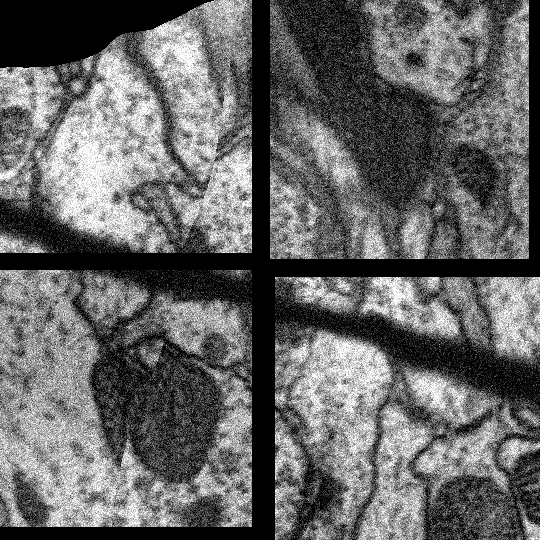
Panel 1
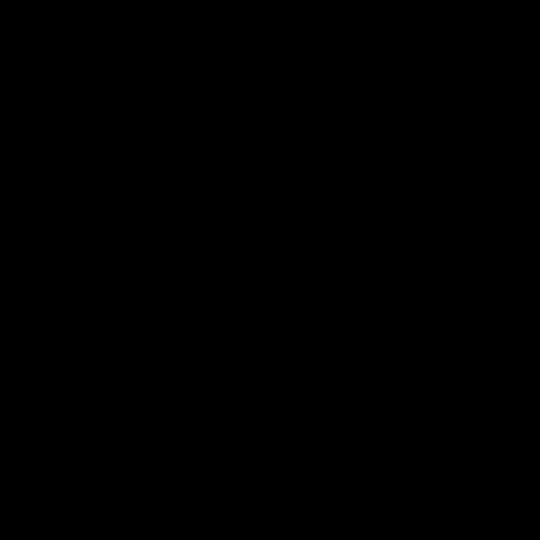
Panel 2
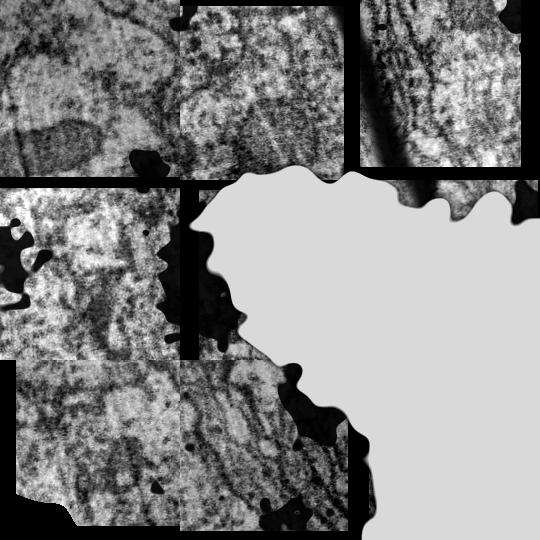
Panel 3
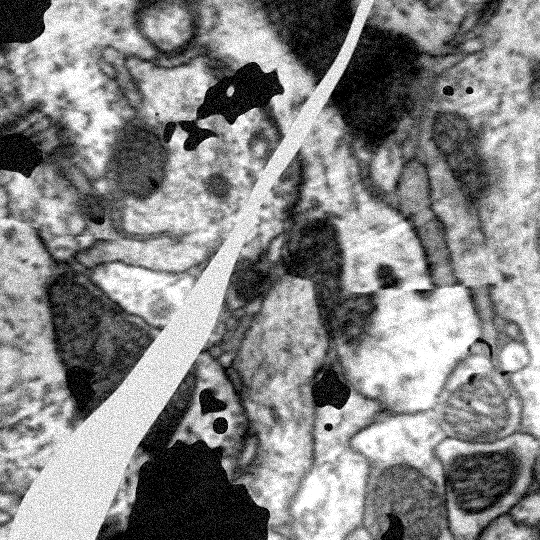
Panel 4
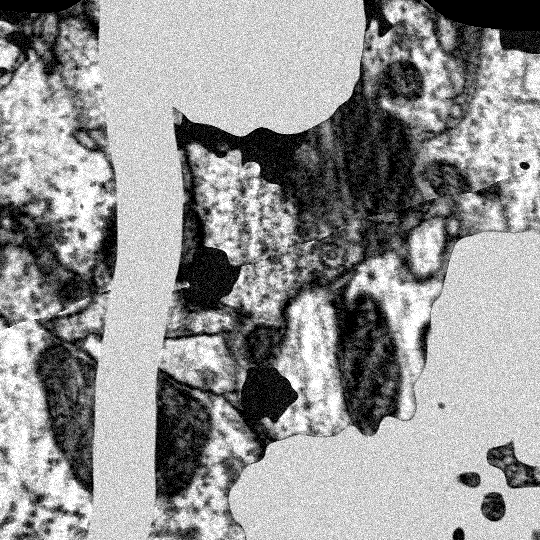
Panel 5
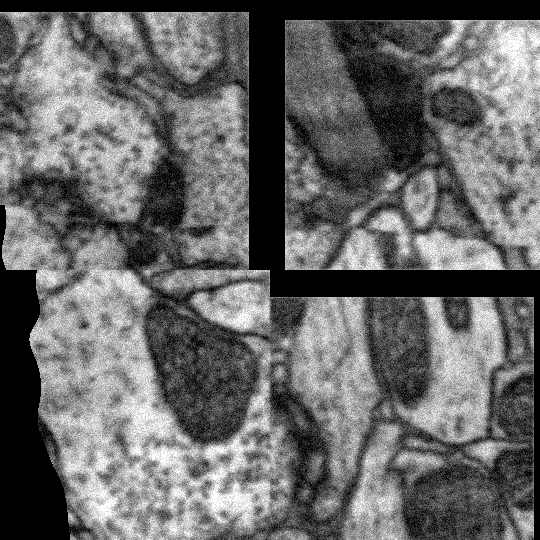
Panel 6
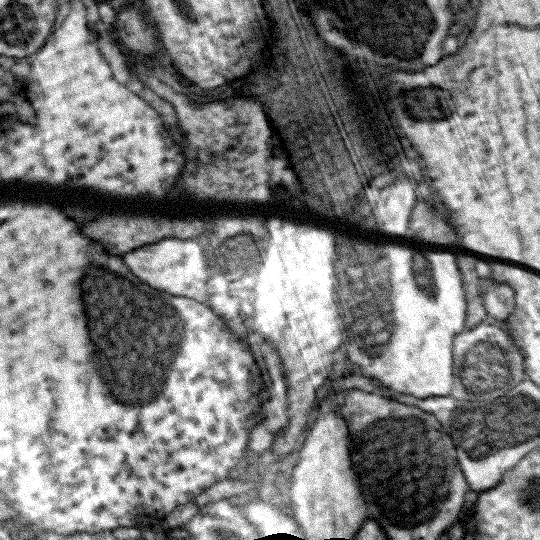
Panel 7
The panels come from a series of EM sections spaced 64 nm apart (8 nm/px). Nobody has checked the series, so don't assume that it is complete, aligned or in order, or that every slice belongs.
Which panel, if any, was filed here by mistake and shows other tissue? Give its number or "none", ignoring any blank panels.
3

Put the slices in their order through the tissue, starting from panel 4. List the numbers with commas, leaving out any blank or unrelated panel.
4, 1, 5, 6, 7

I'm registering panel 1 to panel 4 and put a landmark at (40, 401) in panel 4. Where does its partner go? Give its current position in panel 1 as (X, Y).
(105, 502)

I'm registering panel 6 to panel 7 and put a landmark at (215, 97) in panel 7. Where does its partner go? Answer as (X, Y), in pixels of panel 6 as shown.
(199, 91)

